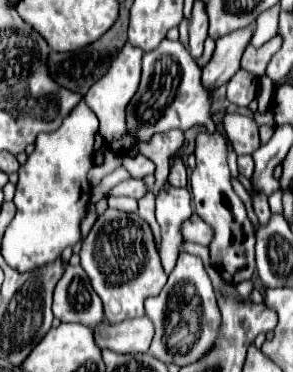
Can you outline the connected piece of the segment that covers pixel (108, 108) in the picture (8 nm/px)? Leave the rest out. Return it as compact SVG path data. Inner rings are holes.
M125 44L121 48L121 52L115 56L115 60L111 62L109 72L91 86L91 90L85 94L85 102L87 106L97 114L99 118L99 134L103 136L103 140L107 142L107 146L119 154L127 154L131 150L131 146L135 144L135 140L127 134L127 118L125 118L125 110L127 104L131 102L135 90L139 88L139 74L141 74L141 58L143 52L131 44Z

